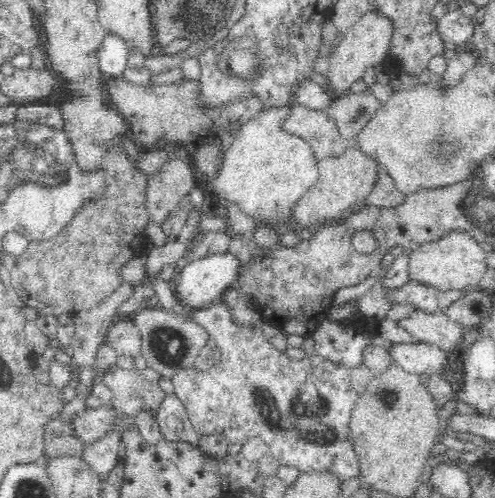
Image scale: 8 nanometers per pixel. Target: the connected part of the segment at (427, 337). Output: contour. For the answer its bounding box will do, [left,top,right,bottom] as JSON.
[396,306,463,352]

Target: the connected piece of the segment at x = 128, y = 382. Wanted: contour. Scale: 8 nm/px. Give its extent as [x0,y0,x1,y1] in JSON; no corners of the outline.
[97,365,167,419]

